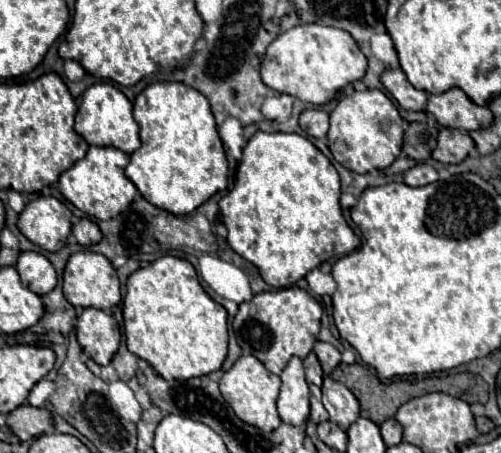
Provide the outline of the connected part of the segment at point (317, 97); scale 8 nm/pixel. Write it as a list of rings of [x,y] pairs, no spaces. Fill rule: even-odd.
[[[297,25],[281,33],[269,47],[263,59],[263,83],[279,93],[293,95],[313,105],[329,103],[345,85],[363,79],[367,71],[367,57],[361,53],[357,41],[343,29],[325,25]]]

